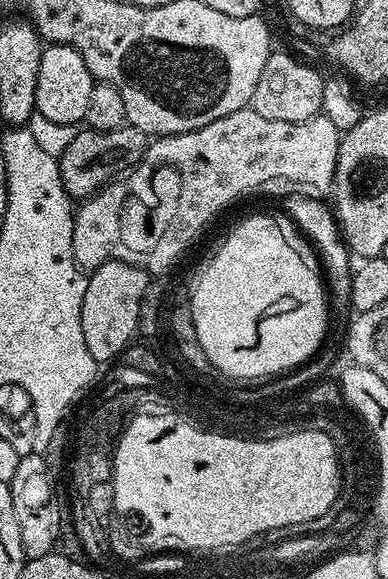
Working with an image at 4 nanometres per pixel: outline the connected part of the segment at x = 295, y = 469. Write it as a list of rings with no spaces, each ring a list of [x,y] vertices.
[[[145,417],[132,419],[130,430],[125,432],[123,447],[115,458],[119,478],[115,482],[118,493],[117,502],[123,511],[131,511],[131,516],[143,526],[144,531],[151,534],[152,540],[172,539],[184,548],[196,547],[199,551],[211,551],[214,547],[235,547],[238,543],[247,545],[251,538],[263,535],[269,529],[281,529],[283,526],[296,526],[298,523],[313,521],[321,517],[338,499],[341,492],[341,464],[336,454],[335,444],[321,431],[310,429],[294,429],[287,436],[276,434],[273,439],[263,437],[259,441],[236,441],[228,439],[214,440],[207,433],[194,431],[189,425],[177,421],[177,417]]]

